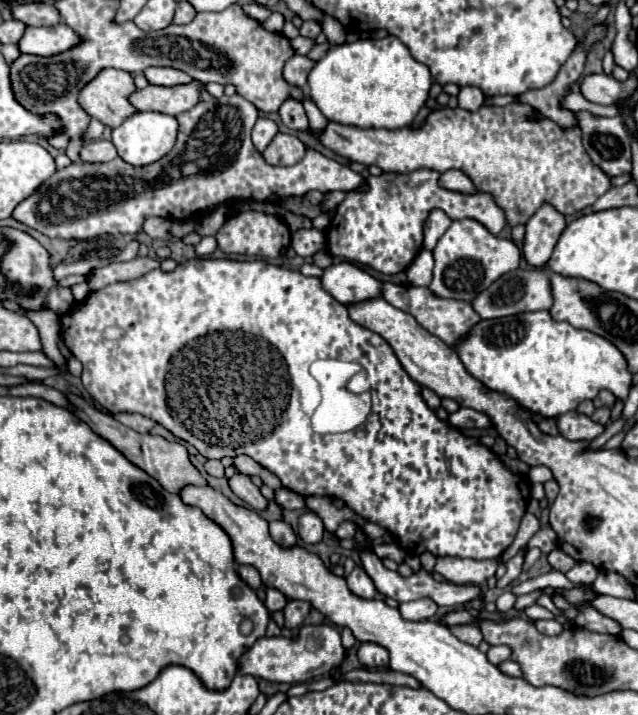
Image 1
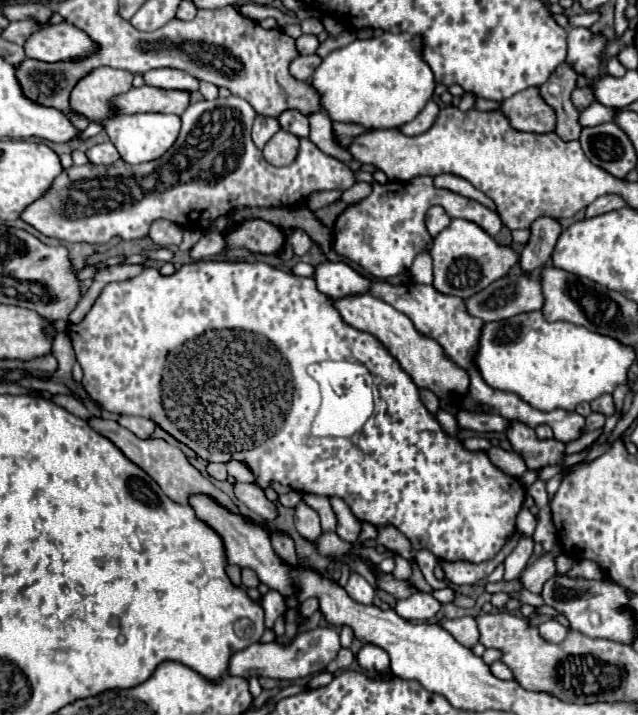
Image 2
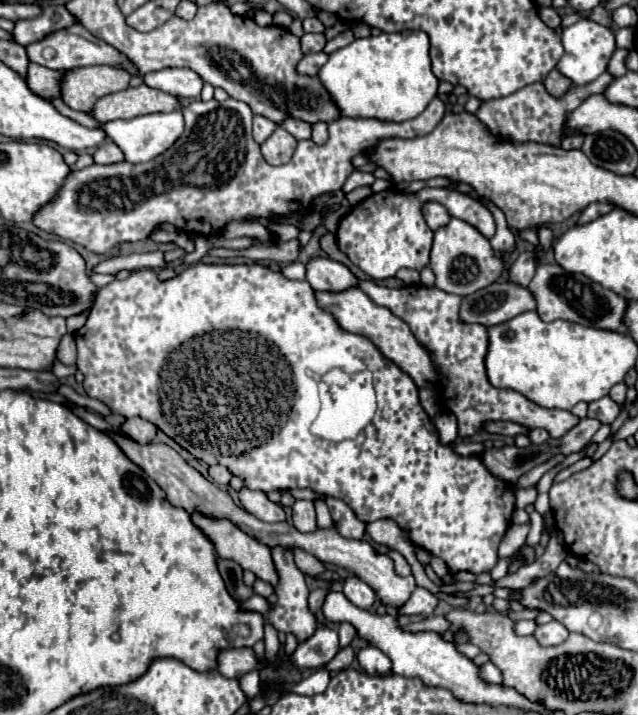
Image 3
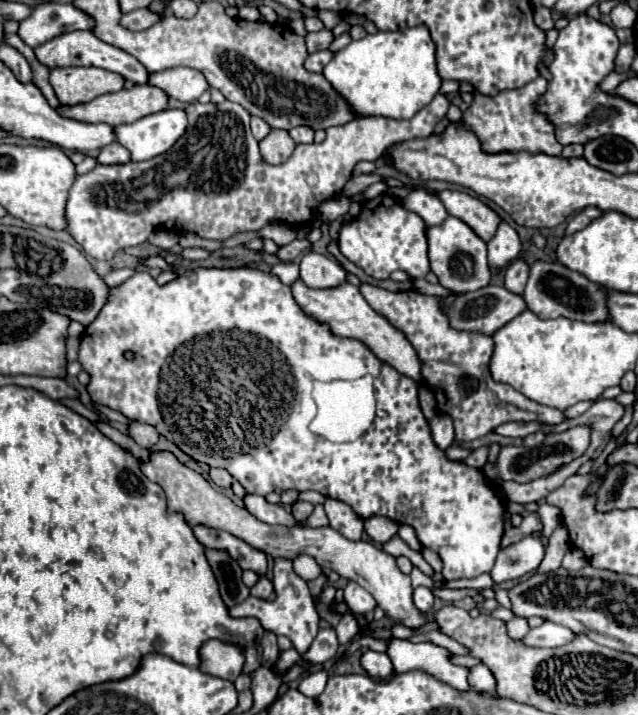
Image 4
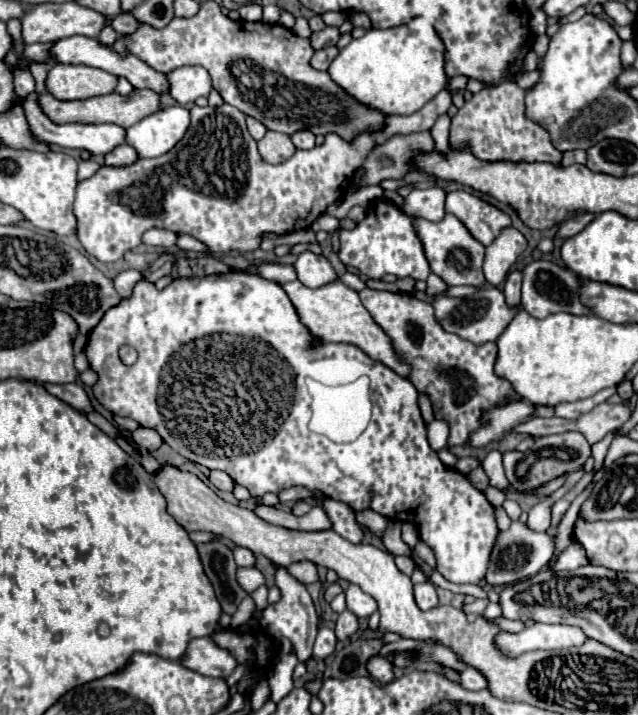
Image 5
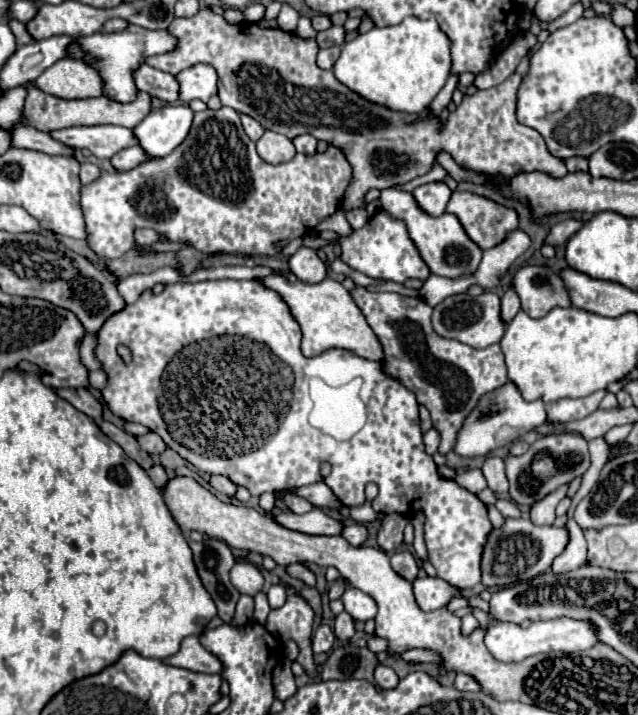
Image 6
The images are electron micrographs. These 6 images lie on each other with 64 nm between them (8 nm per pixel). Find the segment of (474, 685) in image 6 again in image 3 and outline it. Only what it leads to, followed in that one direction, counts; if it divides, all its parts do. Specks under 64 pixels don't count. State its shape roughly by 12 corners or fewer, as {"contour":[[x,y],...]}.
{"contour":[[492,662],[480,666],[484,684],[500,684],[502,674]]}

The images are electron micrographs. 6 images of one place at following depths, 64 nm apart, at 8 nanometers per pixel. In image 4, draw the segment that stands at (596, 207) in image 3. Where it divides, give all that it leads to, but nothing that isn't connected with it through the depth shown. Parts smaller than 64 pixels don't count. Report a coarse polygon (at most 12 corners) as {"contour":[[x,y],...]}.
{"contour":[[584,208],[568,222],[566,234],[586,228],[602,212]]}

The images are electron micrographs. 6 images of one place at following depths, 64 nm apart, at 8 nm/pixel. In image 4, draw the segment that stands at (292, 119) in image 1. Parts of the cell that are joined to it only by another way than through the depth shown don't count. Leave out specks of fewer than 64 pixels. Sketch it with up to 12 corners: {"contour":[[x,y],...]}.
{"contour":[[308,126],[290,130],[296,144],[312,144],[314,130]]}

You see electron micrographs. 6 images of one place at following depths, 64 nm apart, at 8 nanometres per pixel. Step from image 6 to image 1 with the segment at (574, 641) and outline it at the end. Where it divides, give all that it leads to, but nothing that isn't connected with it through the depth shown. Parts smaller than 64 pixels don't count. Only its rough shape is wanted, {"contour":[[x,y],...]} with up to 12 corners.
{"contour":[[536,620],[538,632],[558,636],[564,626],[556,620]]}

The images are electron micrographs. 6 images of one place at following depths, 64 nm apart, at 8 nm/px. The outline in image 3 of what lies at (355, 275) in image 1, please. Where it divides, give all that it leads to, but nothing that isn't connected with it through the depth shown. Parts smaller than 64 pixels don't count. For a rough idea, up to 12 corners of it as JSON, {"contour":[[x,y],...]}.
{"contour":[[324,256],[306,262],[314,290],[340,292],[358,284],[344,264]]}

